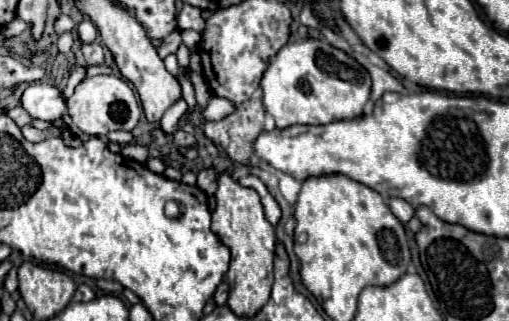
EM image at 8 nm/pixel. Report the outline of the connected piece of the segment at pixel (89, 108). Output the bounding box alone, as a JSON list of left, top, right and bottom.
[67,76,141,136]

